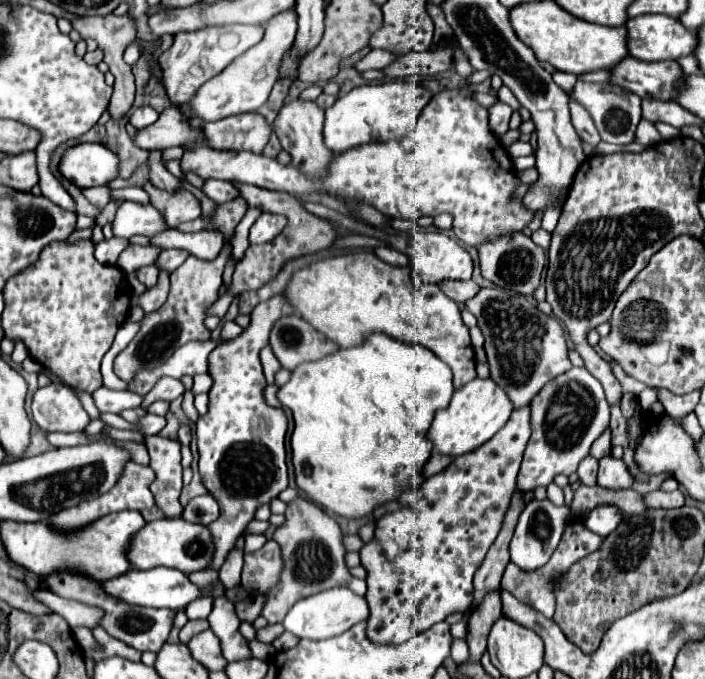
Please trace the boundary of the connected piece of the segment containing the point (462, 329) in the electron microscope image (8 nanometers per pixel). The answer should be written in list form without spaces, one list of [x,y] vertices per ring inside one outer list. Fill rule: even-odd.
[[[367,251],[327,257],[295,271],[283,297],[295,307],[299,317],[339,347],[355,347],[369,333],[385,333],[399,341],[419,343],[437,353],[451,367],[455,389],[477,377],[469,329],[461,321],[457,303],[437,285],[423,283],[411,265],[393,267]]]

